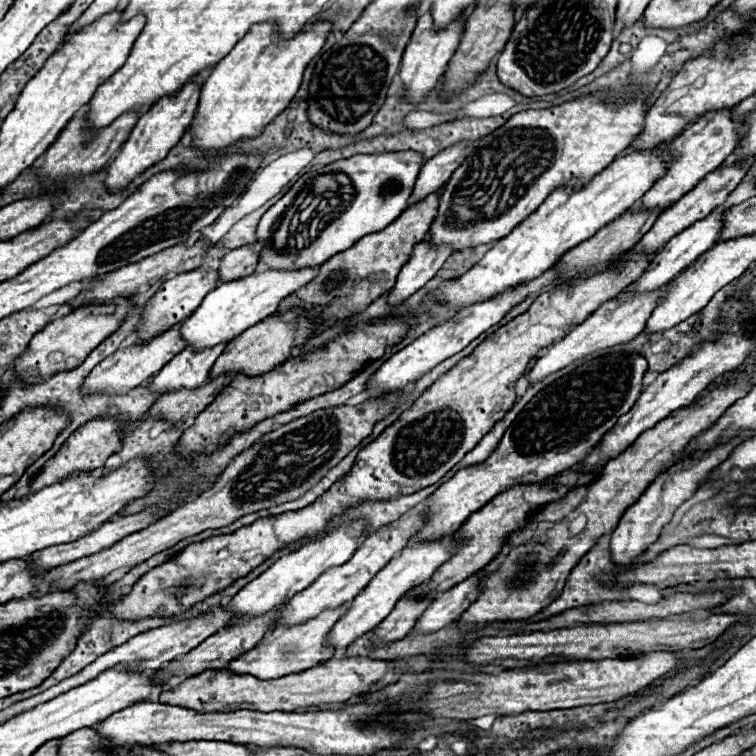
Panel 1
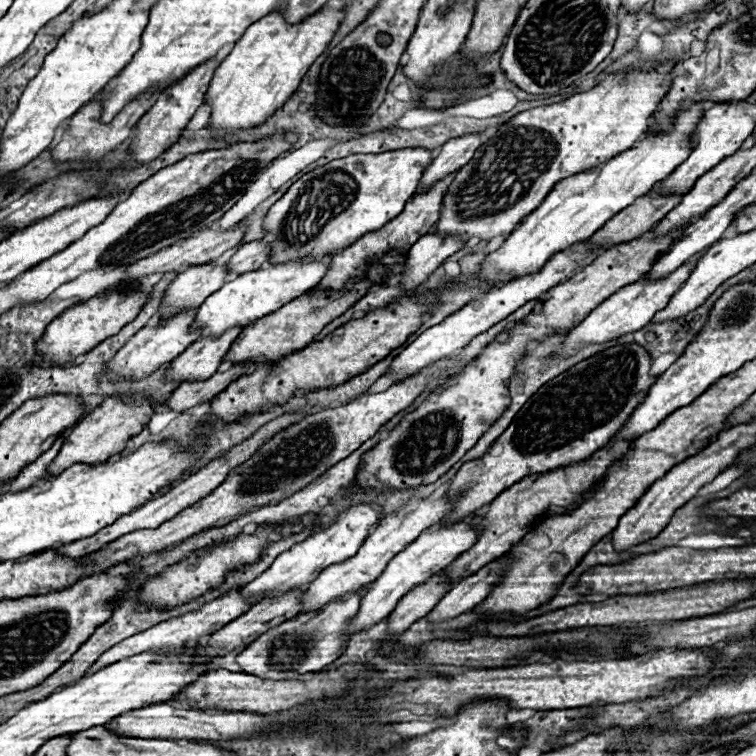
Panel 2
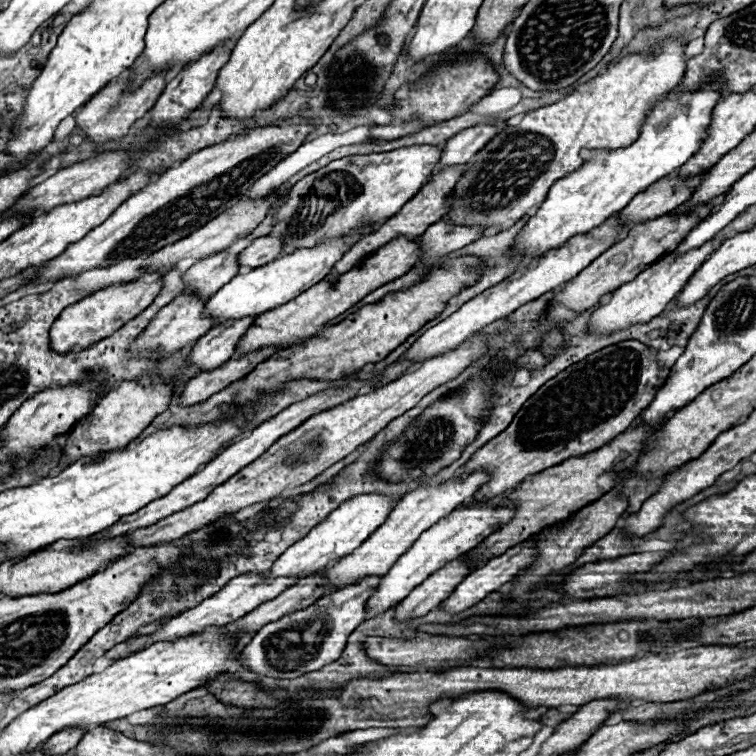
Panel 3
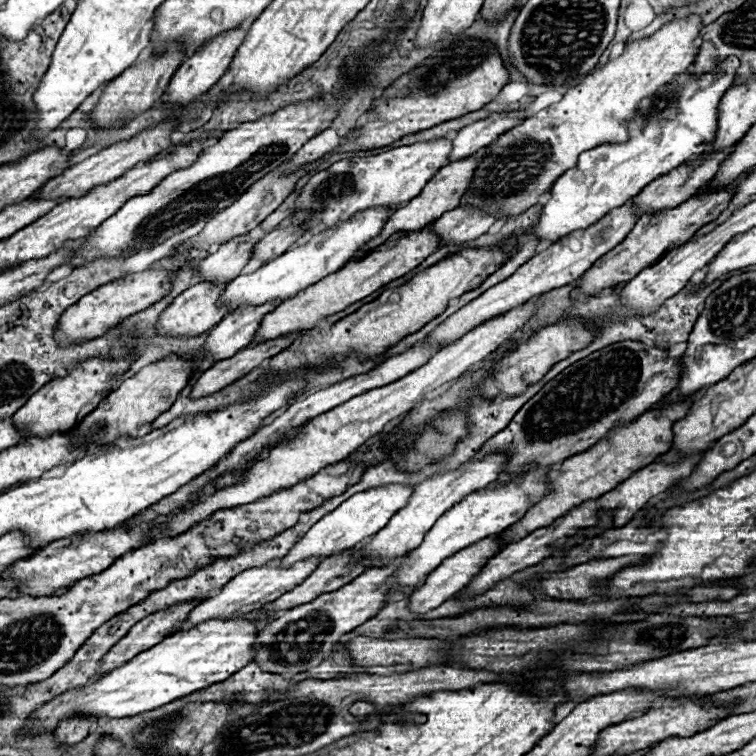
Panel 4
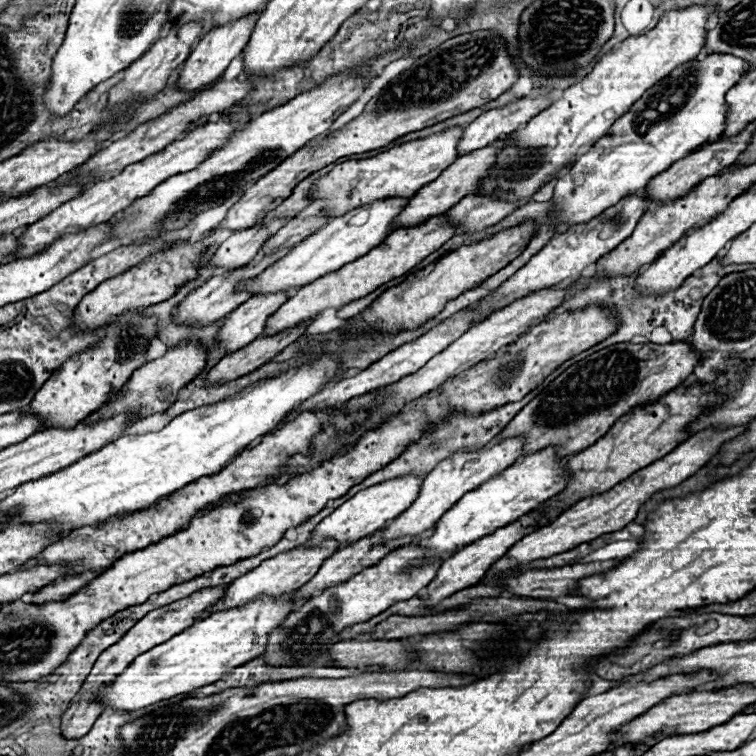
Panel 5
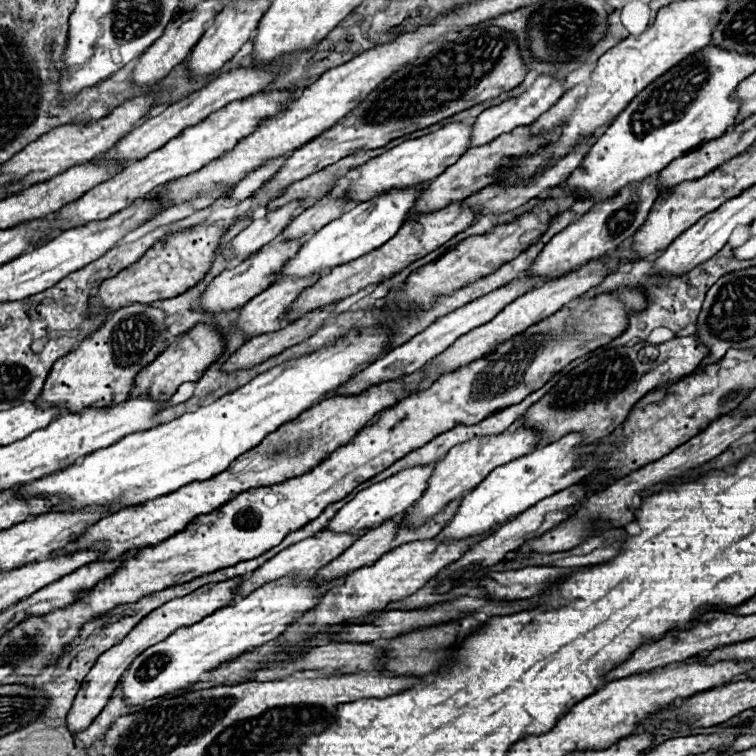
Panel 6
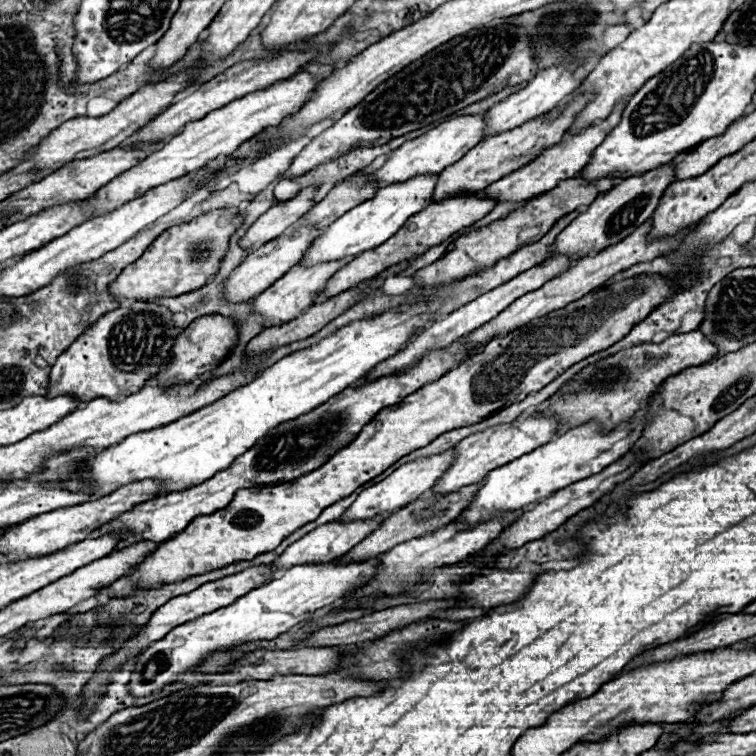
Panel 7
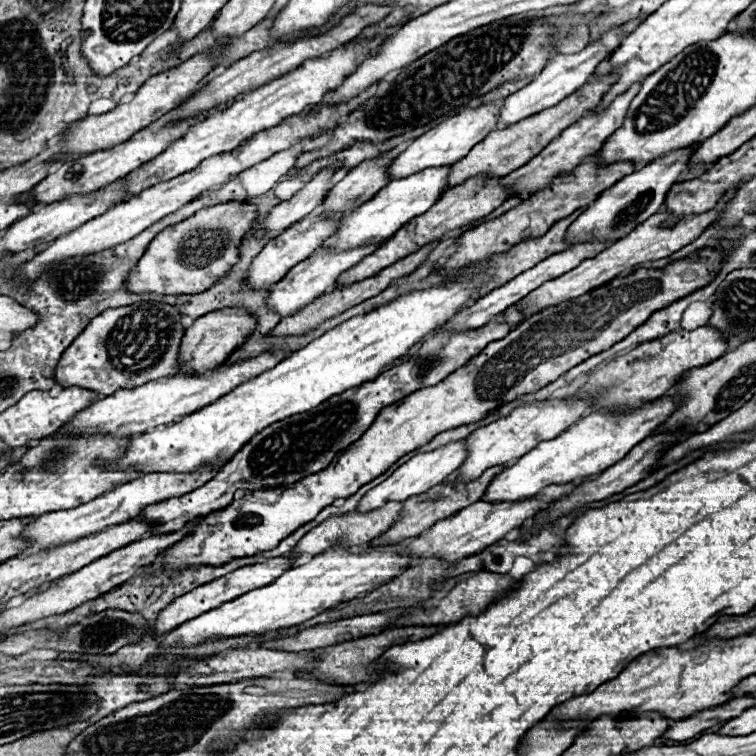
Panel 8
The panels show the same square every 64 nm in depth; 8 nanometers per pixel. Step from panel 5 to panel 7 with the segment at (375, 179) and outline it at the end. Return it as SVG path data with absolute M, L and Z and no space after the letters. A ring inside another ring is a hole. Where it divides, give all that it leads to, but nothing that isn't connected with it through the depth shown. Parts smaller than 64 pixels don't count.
M468 114L468 116L452 118L432 128L430 132L410 142L404 142L398 150L394 150L394 154L386 160L386 164L376 172L372 172L370 176L376 178L378 184L390 184L390 180L408 180L410 176L416 176L422 172L442 172L446 166L458 162L470 148L474 148L484 138L486 120L482 116L484 114Z

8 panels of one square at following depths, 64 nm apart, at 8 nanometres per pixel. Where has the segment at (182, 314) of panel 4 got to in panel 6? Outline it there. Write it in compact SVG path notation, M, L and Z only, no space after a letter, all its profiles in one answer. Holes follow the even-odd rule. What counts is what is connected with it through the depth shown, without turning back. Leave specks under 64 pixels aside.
M282 240L282 242L266 244L256 254L252 254L244 262L240 262L238 266L224 270L218 278L214 278L214 284L210 284L210 288L204 292L204 296L200 298L200 304L212 312L240 308L242 304L246 304L246 300L252 300L254 296L258 296L258 292L262 292L262 288L268 288L272 284L276 274L282 272L284 264L298 254L300 246L302 246L302 240Z

